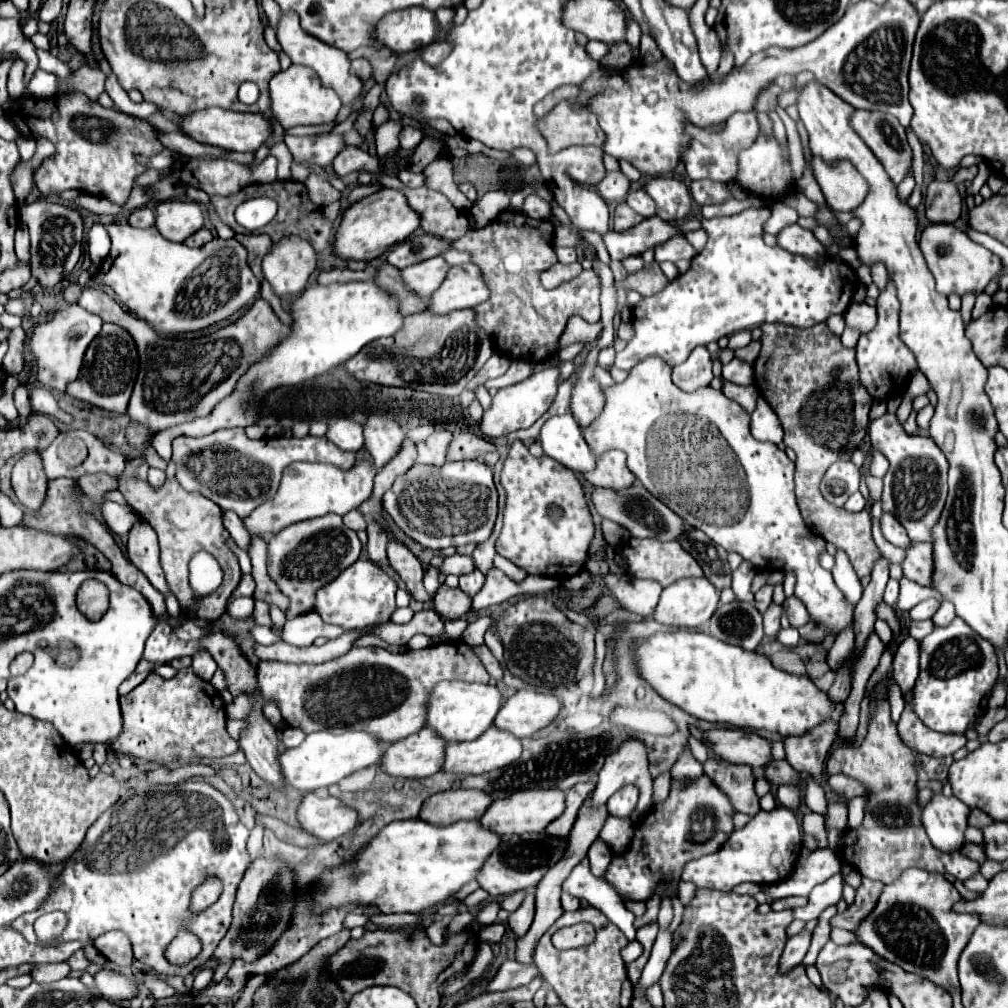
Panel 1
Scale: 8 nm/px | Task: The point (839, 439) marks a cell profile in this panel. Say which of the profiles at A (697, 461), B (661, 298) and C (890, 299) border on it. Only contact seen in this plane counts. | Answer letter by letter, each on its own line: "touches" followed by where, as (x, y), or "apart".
A: touches (799, 508)
B: touches (790, 325)
C: touches (859, 377)

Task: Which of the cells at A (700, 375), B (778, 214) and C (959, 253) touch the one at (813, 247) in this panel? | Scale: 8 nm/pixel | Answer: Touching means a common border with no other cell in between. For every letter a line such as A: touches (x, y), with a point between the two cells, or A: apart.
A: apart
B: touches (786, 226)
C: apart

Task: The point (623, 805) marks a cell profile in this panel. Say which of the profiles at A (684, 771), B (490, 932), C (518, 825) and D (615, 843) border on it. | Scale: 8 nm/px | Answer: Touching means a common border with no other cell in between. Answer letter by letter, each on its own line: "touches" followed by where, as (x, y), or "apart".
A: apart
B: apart
C: apart
D: touches (618, 816)

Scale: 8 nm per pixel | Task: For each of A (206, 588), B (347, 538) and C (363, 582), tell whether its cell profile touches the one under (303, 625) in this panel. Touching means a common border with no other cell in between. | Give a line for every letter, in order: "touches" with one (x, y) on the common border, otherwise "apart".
A: apart
B: touches (299, 614)
C: touches (328, 622)

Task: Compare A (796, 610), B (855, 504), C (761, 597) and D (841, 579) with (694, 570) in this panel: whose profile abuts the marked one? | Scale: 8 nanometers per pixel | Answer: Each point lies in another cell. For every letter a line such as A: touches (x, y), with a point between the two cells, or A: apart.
A: apart
B: apart
C: apart
D: apart

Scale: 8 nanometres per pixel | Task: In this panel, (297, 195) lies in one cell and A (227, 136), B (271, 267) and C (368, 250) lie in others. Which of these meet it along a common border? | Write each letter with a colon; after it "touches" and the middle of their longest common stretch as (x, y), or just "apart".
A: apart
B: touches (298, 236)
C: touches (333, 234)

